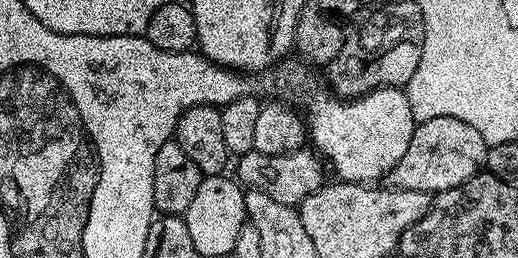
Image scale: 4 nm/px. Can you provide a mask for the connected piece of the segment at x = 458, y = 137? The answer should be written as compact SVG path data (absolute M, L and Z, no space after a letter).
M459 118L423 120L414 127L407 154L399 158L387 180L392 187L403 190L419 190L430 194L451 190L485 168L486 151L483 134L479 134L475 126L467 126L467 122L459 122Z

